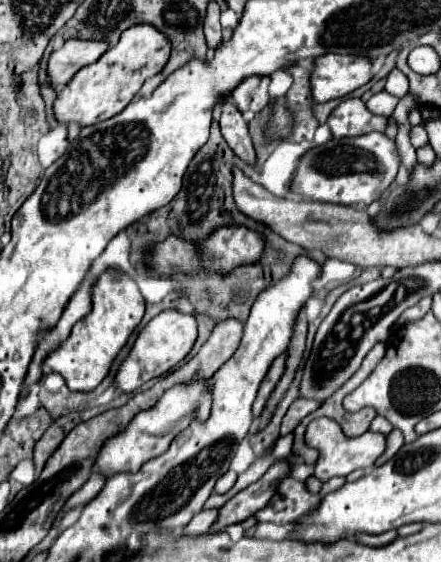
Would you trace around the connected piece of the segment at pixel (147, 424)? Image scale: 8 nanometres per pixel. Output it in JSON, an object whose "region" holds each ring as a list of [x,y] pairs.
{"region":[[[199,380],[191,384],[177,384],[175,388],[169,388],[151,410],[139,412],[121,434],[109,438],[103,444],[97,456],[97,468],[105,476],[113,476],[117,472],[137,472],[145,464],[145,460],[151,460],[163,454],[169,448],[171,440],[181,430],[185,430],[193,418],[207,420],[209,406],[211,406],[211,396],[207,390],[207,380]]]}

